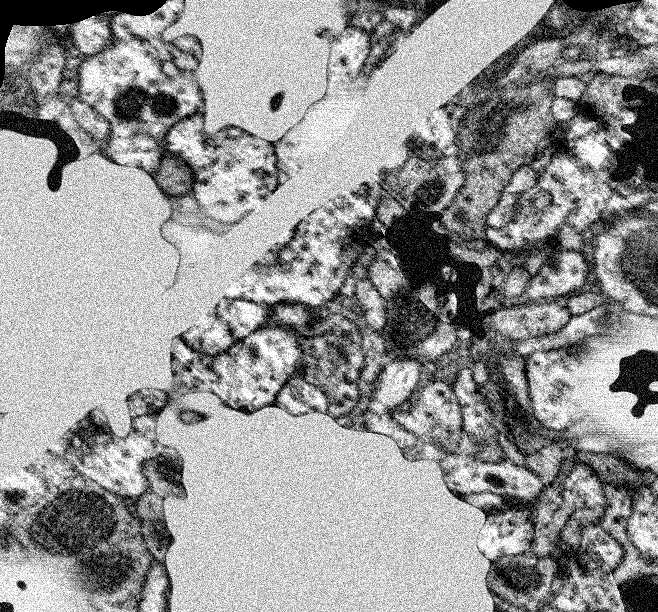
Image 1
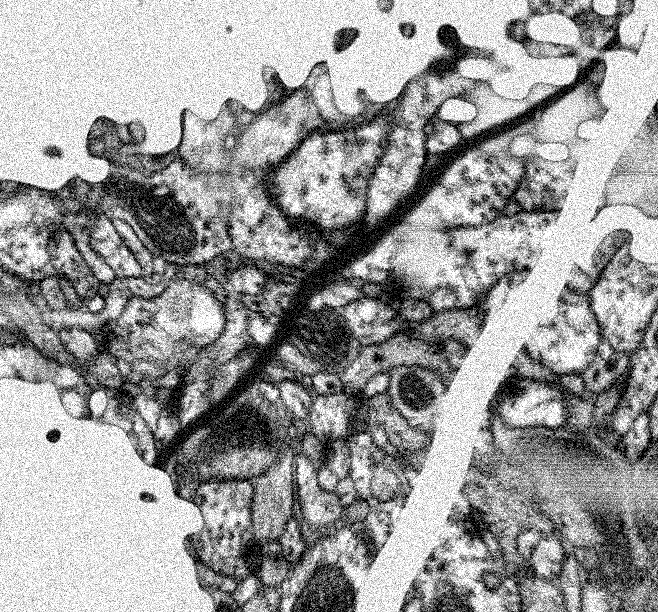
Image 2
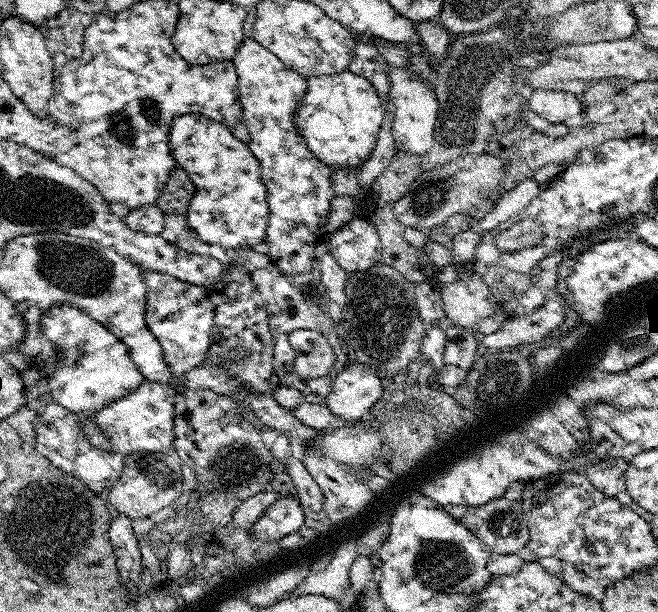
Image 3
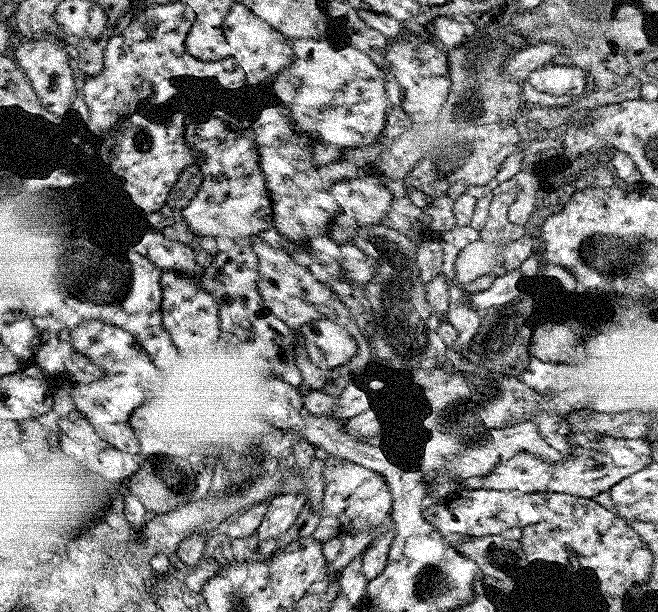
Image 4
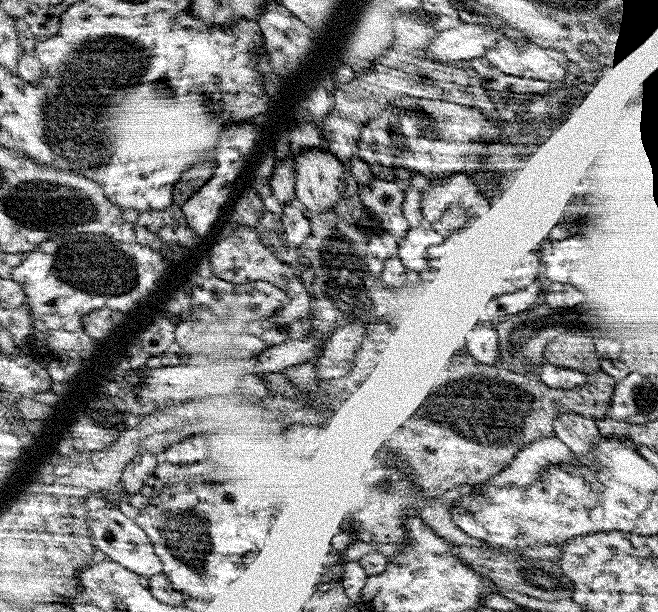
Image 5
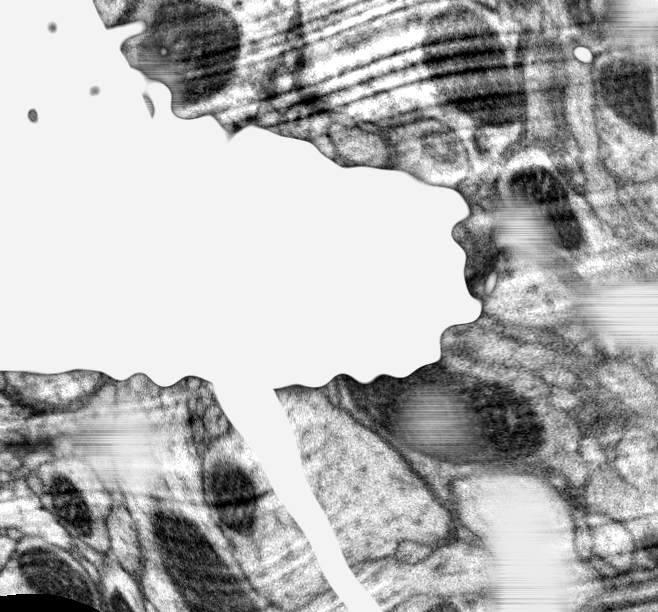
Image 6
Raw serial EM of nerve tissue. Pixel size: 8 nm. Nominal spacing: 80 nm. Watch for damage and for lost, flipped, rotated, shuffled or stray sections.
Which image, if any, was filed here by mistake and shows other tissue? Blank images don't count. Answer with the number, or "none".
6

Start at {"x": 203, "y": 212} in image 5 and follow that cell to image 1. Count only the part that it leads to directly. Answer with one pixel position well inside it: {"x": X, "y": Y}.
{"x": 237, "y": 168}

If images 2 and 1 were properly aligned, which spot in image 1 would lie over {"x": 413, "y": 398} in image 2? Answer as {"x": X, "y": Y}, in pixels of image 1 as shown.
{"x": 441, "y": 186}

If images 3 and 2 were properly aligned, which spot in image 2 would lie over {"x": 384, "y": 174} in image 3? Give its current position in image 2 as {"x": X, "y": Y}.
{"x": 451, "y": 360}

